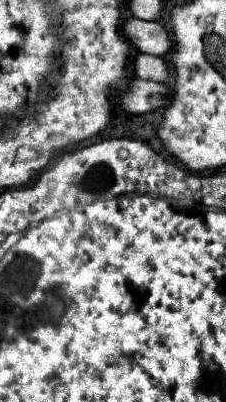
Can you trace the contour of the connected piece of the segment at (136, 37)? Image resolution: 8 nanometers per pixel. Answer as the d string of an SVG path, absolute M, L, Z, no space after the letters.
M133 18L123 26L123 30L127 38L131 40L131 44L137 46L139 52L145 52L145 54L165 56L173 46L169 32L159 22L145 22L145 20Z

